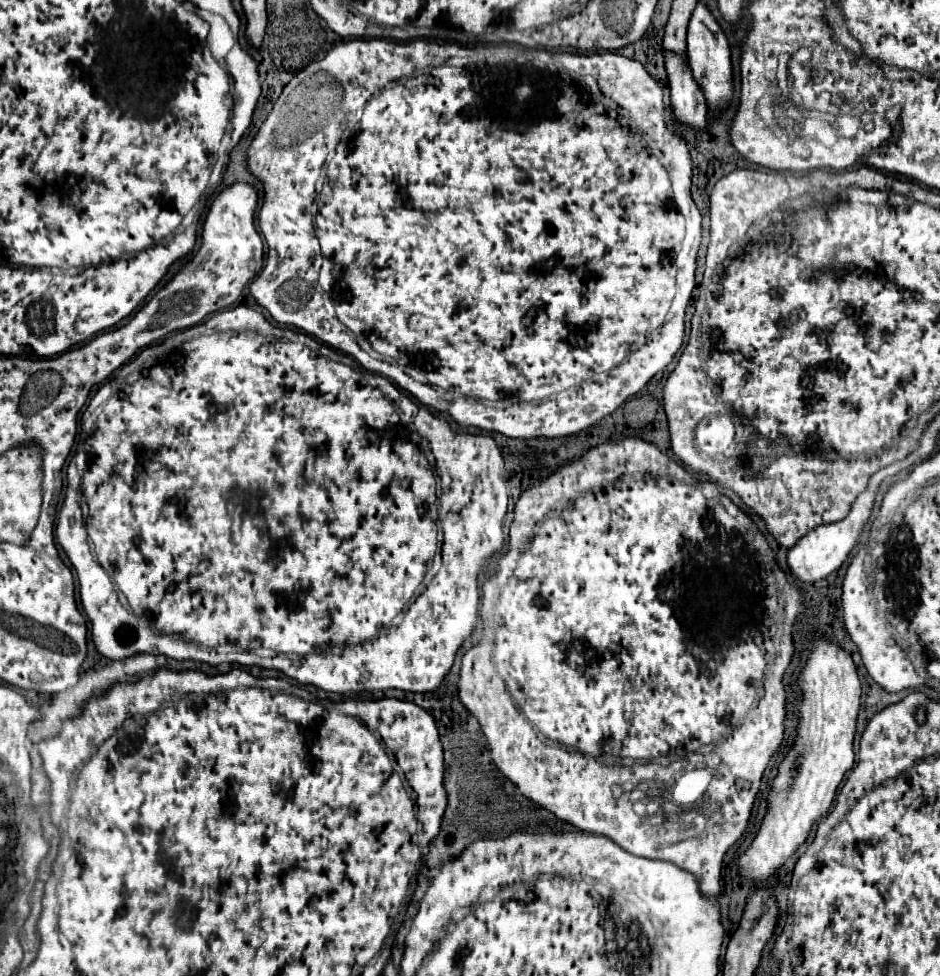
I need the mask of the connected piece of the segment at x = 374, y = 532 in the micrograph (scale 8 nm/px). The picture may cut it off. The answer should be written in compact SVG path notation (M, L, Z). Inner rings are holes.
M242 303L215 313L201 325L179 331L165 341L143 349L103 387L99 387L81 417L79 443L67 467L66 496L57 519L55 535L77 572L79 595L91 621L91 637L101 655L109 659L129 659L129 655L137 653L161 653L177 661L193 659L209 665L259 665L265 669L277 669L303 685L315 685L329 693L357 693L361 689L401 689L425 693L439 687L455 661L457 649L471 635L477 623L477 575L481 565L501 551L505 543L503 519L513 509L515 501L511 501L507 493L503 457L491 437L455 431L445 419L417 407L389 379L369 373L361 365L349 361L351 357L335 353L325 343L315 341L309 335L297 335L297 331L283 329ZM419 433L429 443L435 457L432 468L434 472L437 469L437 474L433 473L423 453ZM437 506L438 521L441 521L445 537L441 553L443 567L427 585L425 593L417 597L413 605L409 605L411 619L401 621L405 603L421 585L427 565L433 561L437 551Z

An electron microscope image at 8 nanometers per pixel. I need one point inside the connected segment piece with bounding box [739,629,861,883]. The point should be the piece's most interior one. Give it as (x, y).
(802, 793)

